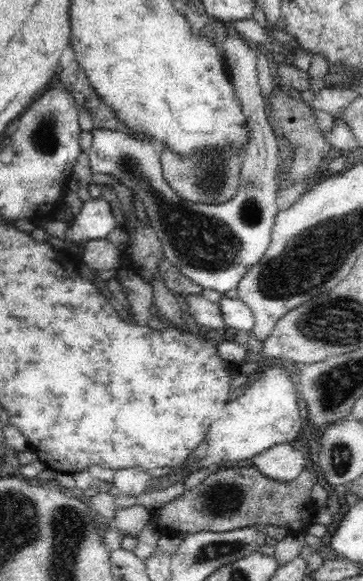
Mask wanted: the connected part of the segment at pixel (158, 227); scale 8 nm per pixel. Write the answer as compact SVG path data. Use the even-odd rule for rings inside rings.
M237 33L220 36L218 50L222 65L226 65L228 79L232 83L236 101L240 103L248 140L244 146L241 164L242 178L234 200L226 204L192 204L180 199L170 189L162 175L161 162L154 147L148 141L136 140L126 131L94 128L89 149L90 171L93 174L111 175L130 189L146 207L148 220L156 231L164 248L166 260L176 266L183 276L204 289L224 294L236 289L238 280L246 268L256 264L270 243L270 232L277 216L277 187L275 178L278 167L276 137L266 121L263 92L256 70L256 52L251 44Z

